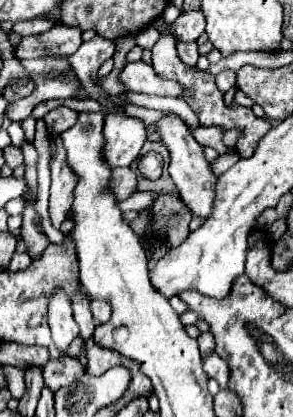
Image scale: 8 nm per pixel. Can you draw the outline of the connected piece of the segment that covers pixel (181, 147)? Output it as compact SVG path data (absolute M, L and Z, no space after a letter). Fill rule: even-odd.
M164 113L158 123L154 123L156 133L160 135L162 143L170 151L170 177L174 185L178 187L180 199L186 203L186 207L198 215L198 217L208 217L212 211L212 199L214 199L214 185L216 185L216 175L210 171L210 163L204 157L204 147L196 143L184 121L176 113Z

